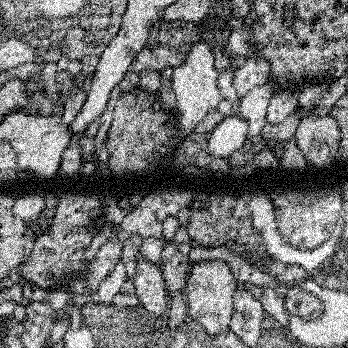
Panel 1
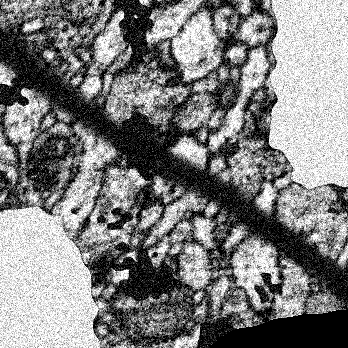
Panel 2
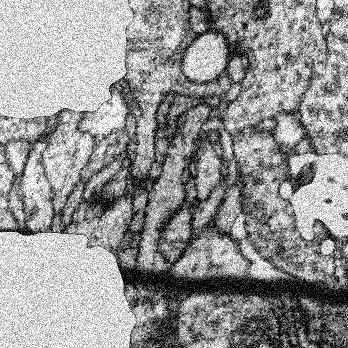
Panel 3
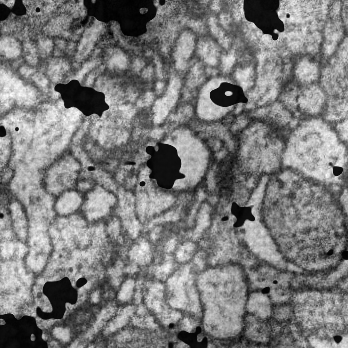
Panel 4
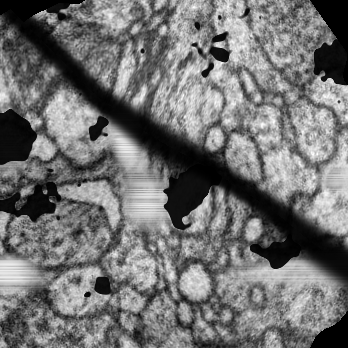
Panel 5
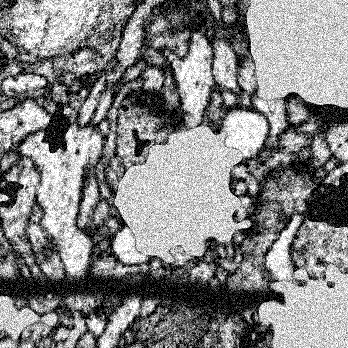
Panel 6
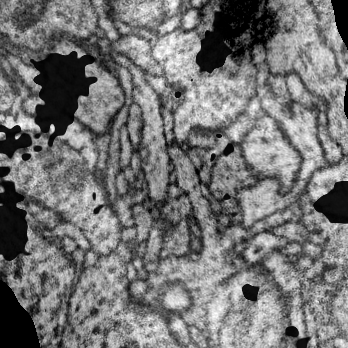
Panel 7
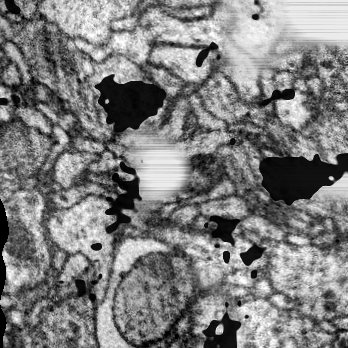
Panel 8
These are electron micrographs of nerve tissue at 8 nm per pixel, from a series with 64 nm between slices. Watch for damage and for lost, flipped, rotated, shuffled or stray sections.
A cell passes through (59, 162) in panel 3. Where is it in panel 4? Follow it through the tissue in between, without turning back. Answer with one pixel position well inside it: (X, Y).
(63, 175)

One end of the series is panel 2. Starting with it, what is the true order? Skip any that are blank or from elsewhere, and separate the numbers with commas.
2, 1, 6, 4, 5, 8, 7, 3

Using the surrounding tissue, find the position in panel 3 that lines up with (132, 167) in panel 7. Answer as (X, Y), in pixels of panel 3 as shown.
(198, 202)

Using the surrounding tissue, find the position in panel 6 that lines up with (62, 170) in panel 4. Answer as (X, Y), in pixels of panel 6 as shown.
(93, 207)

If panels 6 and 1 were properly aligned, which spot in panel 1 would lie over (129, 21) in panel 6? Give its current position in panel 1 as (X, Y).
(127, 12)

